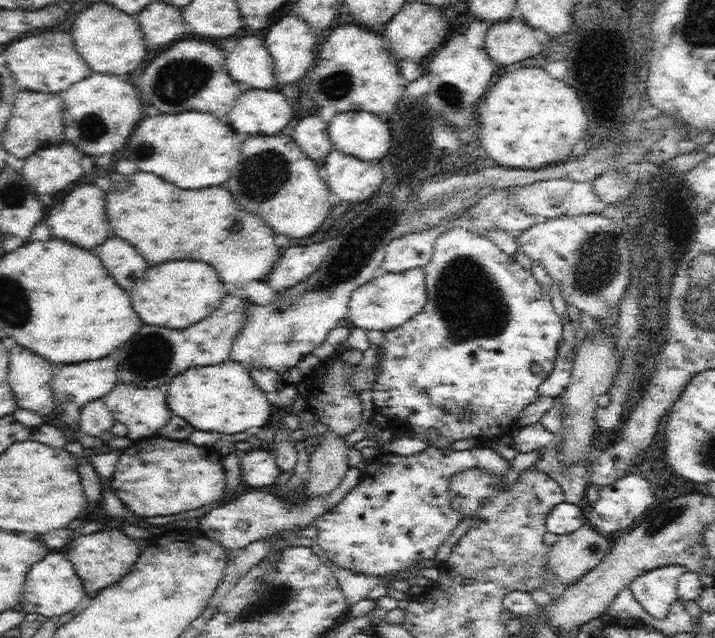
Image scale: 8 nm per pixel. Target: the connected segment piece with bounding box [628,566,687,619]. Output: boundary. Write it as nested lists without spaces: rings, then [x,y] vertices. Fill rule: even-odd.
[[[670,566],[655,569],[636,578],[630,585],[634,598],[646,614],[652,618],[663,619],[670,607],[679,599],[677,596],[678,576],[684,574],[684,567]]]

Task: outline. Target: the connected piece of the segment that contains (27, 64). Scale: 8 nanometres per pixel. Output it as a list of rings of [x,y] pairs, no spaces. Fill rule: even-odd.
[[[66,30],[38,32],[38,34],[30,34],[26,38],[11,42],[4,54],[8,58],[8,66],[12,68],[12,72],[20,82],[20,88],[24,90],[62,92],[74,82],[78,82],[80,78],[92,74],[84,56],[76,50],[72,34]]]

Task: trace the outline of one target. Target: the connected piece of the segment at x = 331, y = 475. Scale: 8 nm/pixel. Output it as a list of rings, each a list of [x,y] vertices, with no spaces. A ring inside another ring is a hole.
[[[332,429],[323,434],[314,434],[316,444],[309,452],[309,474],[306,478],[305,498],[318,493],[329,493],[345,477],[348,466],[348,440]]]

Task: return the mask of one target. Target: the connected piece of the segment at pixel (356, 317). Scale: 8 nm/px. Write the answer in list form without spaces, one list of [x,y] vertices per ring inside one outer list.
[[[410,268],[400,273],[388,271],[378,278],[371,278],[351,292],[346,318],[353,326],[363,328],[365,331],[390,332],[400,329],[407,320],[420,312],[424,303],[425,286],[422,268]]]

